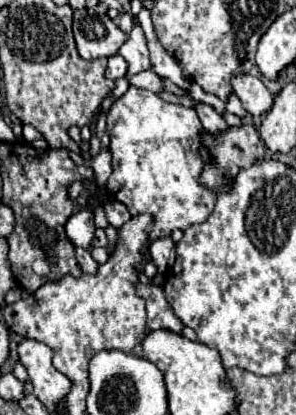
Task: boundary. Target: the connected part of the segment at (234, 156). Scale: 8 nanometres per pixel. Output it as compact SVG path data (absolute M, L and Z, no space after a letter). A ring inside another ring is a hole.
M241 124L241 126L229 126L225 132L219 132L219 134L211 134L207 130L201 130L199 134L199 140L201 144L209 150L209 158L203 166L203 172L199 176L199 182L201 186L205 186L207 190L211 192L227 192L235 180L235 176L243 170L243 168L249 168L253 166L257 160L263 160L265 158L265 146L255 130L253 124Z

